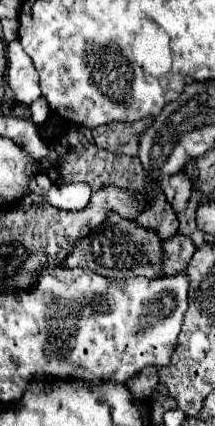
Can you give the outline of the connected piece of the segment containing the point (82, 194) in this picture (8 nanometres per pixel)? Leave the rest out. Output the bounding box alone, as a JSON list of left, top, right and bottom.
[29,178,92,210]

